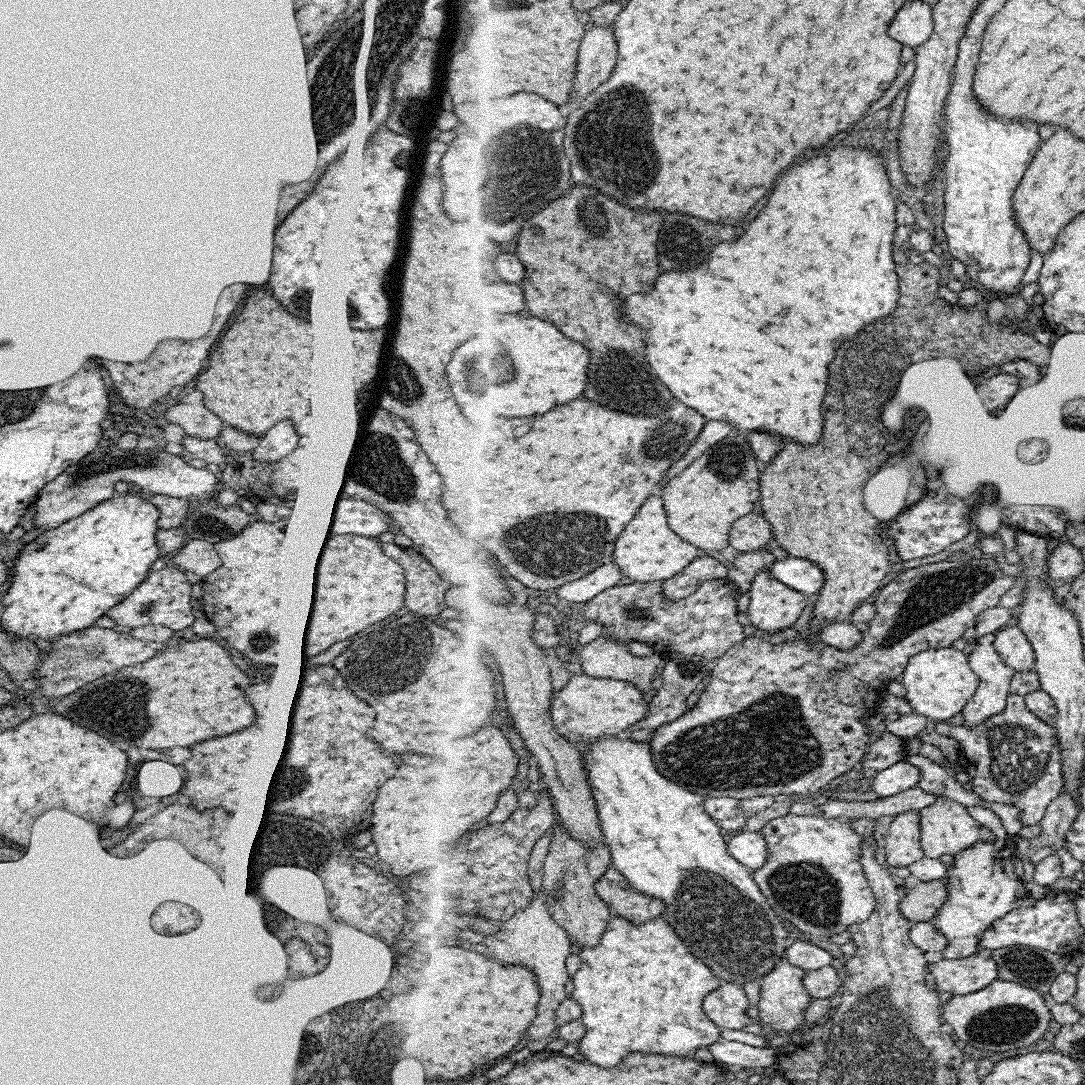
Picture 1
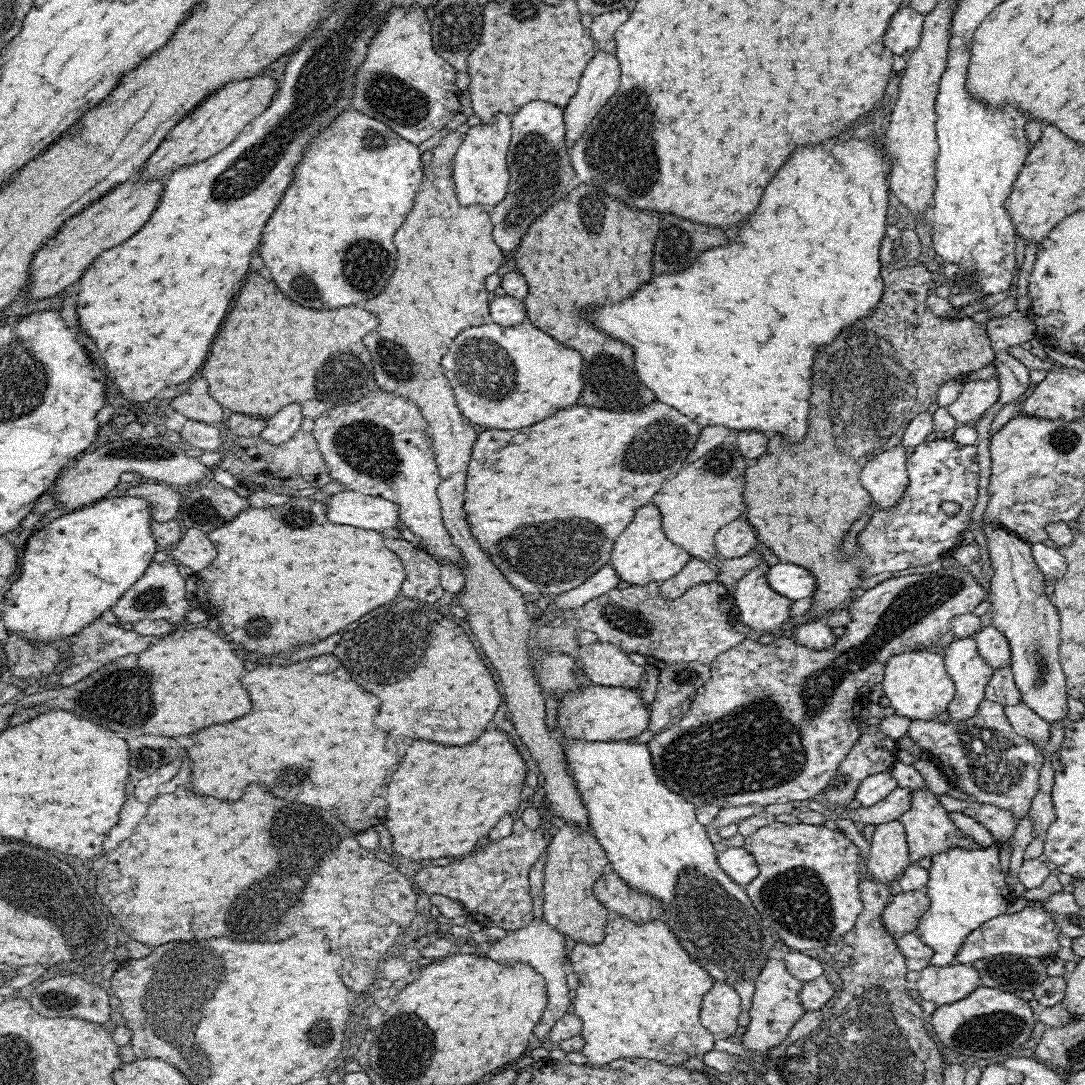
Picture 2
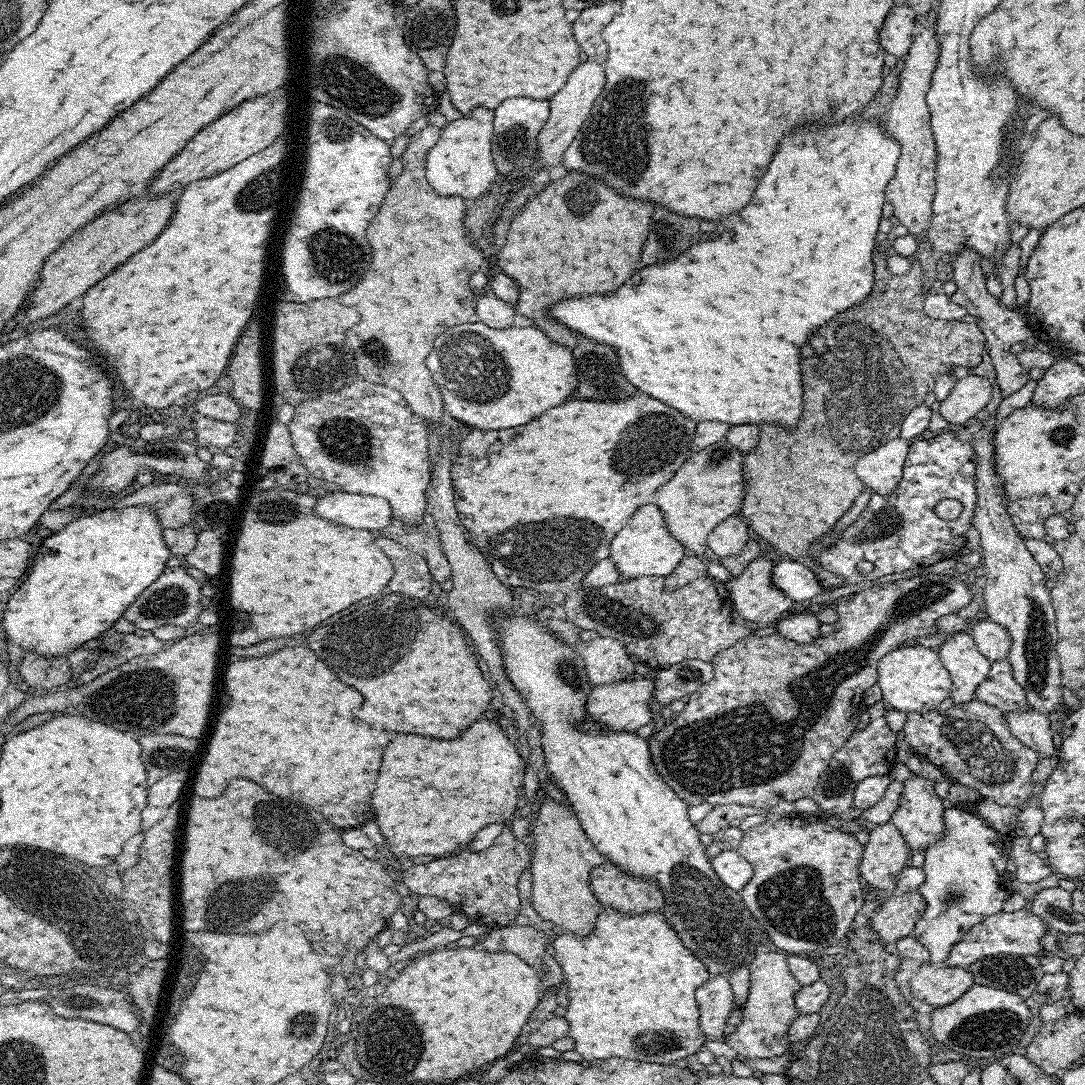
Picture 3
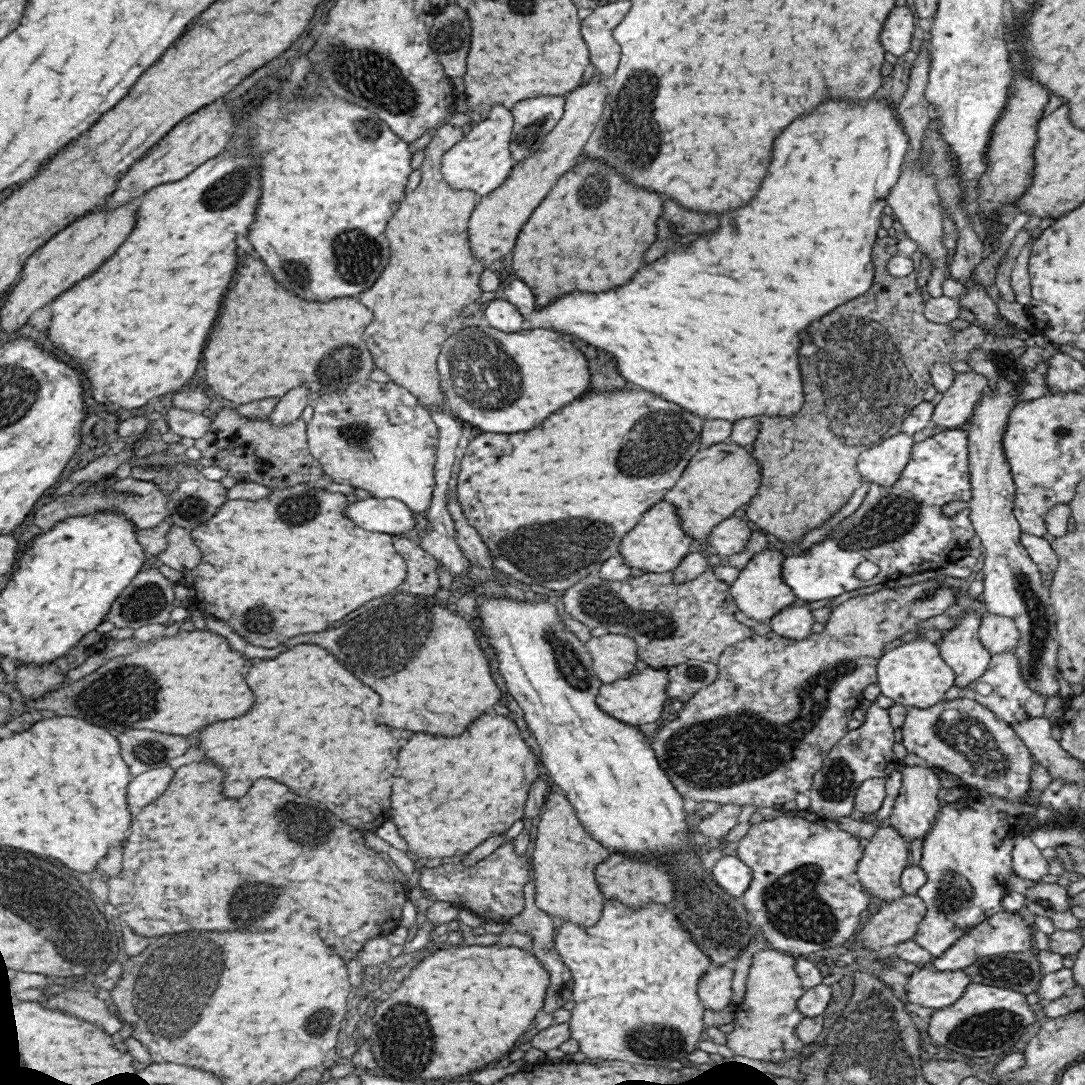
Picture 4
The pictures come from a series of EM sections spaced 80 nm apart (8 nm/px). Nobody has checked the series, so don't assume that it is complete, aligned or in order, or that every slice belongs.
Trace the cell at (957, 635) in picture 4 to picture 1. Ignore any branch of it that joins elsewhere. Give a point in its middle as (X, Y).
(994, 676)

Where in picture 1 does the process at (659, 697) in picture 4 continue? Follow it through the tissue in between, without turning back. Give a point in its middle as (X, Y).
(587, 709)

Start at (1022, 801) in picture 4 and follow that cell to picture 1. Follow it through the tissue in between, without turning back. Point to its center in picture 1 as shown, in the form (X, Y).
(982, 884)

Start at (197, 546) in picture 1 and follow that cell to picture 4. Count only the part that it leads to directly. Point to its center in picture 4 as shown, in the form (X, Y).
(183, 555)

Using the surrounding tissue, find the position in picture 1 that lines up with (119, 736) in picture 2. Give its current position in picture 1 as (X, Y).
(114, 745)

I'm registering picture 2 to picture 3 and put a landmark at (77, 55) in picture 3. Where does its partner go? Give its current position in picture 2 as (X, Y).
(58, 52)

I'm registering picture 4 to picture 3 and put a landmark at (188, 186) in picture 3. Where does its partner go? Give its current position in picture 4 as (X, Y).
(162, 182)

